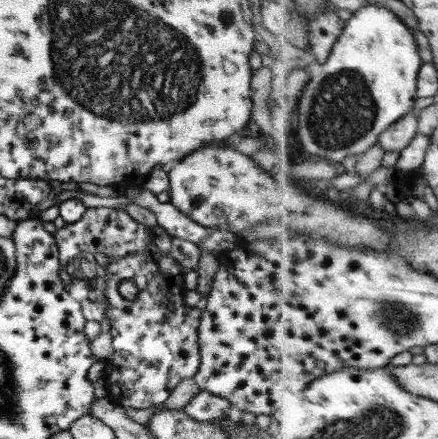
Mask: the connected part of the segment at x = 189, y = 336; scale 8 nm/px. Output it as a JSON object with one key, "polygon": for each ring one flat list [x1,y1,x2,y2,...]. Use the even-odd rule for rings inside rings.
{"polygon":[[89,207,77,222,59,223,53,235,58,246,58,259,64,268,70,267,71,261,81,255,91,258,97,252,103,252,111,257,111,262,99,269,107,282,106,289,101,295,102,297,105,295,107,299,105,312,111,324,110,333,114,348,114,353,107,361,108,368,103,374,107,387,105,403,111,407,135,409,163,405,183,379,195,377,200,364,198,326,202,310,183,303,185,293,188,291,185,287,187,268,181,266,169,253,165,254,155,244,151,228,135,221,125,210,119,208],[123,279,132,280,136,284,139,289,137,299,129,301,119,293,119,284]]}

